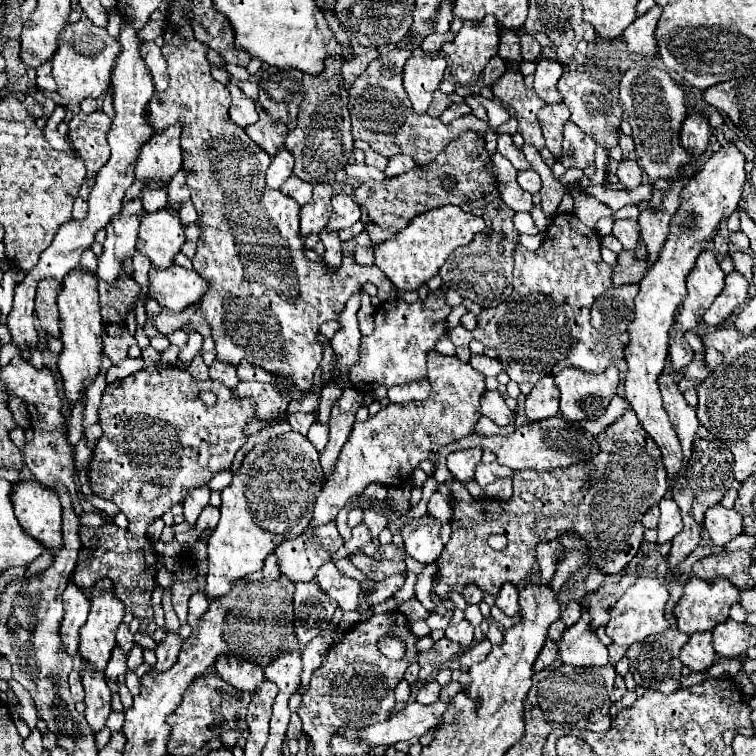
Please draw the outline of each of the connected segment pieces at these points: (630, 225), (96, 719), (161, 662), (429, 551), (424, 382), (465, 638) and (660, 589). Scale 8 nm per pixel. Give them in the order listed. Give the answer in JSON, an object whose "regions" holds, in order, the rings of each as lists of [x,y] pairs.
{"regions":[[[[616,220],[612,234],[622,242],[624,250],[632,250],[640,240],[640,224],[638,220]]],[[[80,660],[80,676],[82,676],[82,684],[84,684],[84,704],[86,704],[86,720],[90,724],[90,728],[94,732],[98,732],[100,728],[104,728],[108,714],[112,712],[110,708],[110,688],[106,686],[104,680],[104,672],[92,670],[92,666],[88,666],[88,662]]],[[[168,630],[168,632],[166,632],[166,638],[156,646],[158,662],[154,664],[154,668],[156,668],[156,670],[168,670],[168,668],[176,662],[176,656],[178,656],[178,652],[180,652],[180,646],[182,646],[180,634]]],[[[424,514],[420,518],[408,518],[408,524],[400,530],[408,556],[424,564],[438,560],[438,556],[442,554],[442,542],[438,536],[440,528],[440,520],[430,514]]],[[[420,378],[420,382],[408,382],[408,384],[396,384],[388,388],[390,402],[410,402],[410,400],[424,400],[430,394],[430,382],[428,378]]],[[[464,618],[460,624],[452,624],[450,628],[446,628],[446,638],[462,646],[470,646],[474,640],[474,626],[470,624],[470,620]]],[[[636,578],[636,582],[626,590],[626,594],[612,606],[610,622],[606,624],[606,634],[614,640],[616,646],[628,648],[634,642],[646,640],[646,636],[660,634],[668,630],[668,622],[664,618],[664,606],[668,602],[668,588],[660,584],[656,578]]]]}

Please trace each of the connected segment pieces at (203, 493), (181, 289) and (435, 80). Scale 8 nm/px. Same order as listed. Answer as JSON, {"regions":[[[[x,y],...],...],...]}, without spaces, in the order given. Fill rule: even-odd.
{"regions":[[[[200,486],[188,492],[188,498],[184,500],[184,520],[192,526],[196,524],[202,508],[210,502],[210,490],[208,486]]],[[[178,264],[166,270],[152,268],[148,272],[148,296],[170,310],[184,310],[198,304],[206,290],[208,282],[200,278],[196,270],[186,270]]],[[[414,54],[404,64],[402,80],[412,108],[418,114],[424,114],[432,102],[432,94],[438,90],[446,70],[444,56],[420,56]]]]}

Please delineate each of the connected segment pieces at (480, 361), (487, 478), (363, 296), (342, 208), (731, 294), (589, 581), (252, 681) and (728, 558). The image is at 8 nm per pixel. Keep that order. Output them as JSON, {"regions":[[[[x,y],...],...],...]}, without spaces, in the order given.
{"regions":[[[[484,354],[472,356],[472,358],[470,358],[470,366],[472,366],[474,370],[478,370],[480,374],[484,374],[484,376],[496,376],[498,372],[504,370],[496,358],[490,358],[490,356],[484,356]]],[[[492,462],[492,464],[478,464],[476,466],[476,482],[484,488],[488,484],[492,484],[494,480],[500,480],[500,478],[508,478],[512,480],[514,478],[514,470],[508,470],[508,466],[500,466],[498,462]]],[[[364,288],[358,290],[360,294],[360,308],[358,308],[358,324],[360,324],[360,332],[362,336],[370,334],[374,330],[374,308],[370,306],[370,296],[366,294]]],[[[336,194],[332,198],[332,216],[328,222],[328,230],[342,230],[360,220],[360,206],[354,202],[350,194]]],[[[730,272],[724,280],[724,290],[714,298],[712,306],[704,314],[704,322],[708,326],[718,326],[720,322],[724,322],[748,298],[748,282],[740,272]]],[[[590,568],[590,574],[586,578],[586,592],[598,590],[600,584],[602,584],[602,580],[604,580],[604,572],[600,568]]],[[[220,656],[214,664],[216,674],[230,686],[234,686],[240,692],[254,694],[256,686],[262,686],[264,682],[264,670],[262,666],[246,660],[238,660],[232,656]]],[[[746,550],[736,552],[720,552],[706,556],[694,564],[694,576],[702,580],[714,578],[728,578],[738,590],[750,590],[754,586],[752,576],[748,574],[752,560]]]]}

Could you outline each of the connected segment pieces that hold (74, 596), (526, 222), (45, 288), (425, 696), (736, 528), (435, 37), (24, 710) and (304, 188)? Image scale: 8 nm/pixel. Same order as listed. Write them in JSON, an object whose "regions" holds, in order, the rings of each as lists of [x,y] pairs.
{"regions":[[[[72,582],[66,586],[62,598],[64,598],[66,614],[64,614],[64,620],[60,626],[60,636],[62,636],[62,642],[68,648],[68,652],[74,656],[78,652],[78,630],[84,626],[84,622],[88,618],[90,602],[88,602],[86,594]]],[[[516,212],[516,216],[514,216],[514,226],[516,226],[518,232],[524,232],[524,234],[538,234],[538,228],[536,228],[536,224],[534,224],[530,212],[528,212],[528,214]]],[[[42,280],[36,292],[36,314],[40,326],[48,336],[60,336],[60,312],[56,310],[56,296],[60,290],[60,280]]],[[[436,680],[424,682],[424,684],[418,688],[418,692],[416,692],[416,702],[424,704],[424,706],[426,706],[426,704],[432,704],[432,702],[436,702],[440,688],[442,688],[442,686],[440,686]]],[[[716,504],[704,514],[704,530],[716,546],[724,546],[742,534],[742,516],[736,510]]],[[[448,32],[446,34],[442,33],[433,33],[427,36],[421,43],[421,49],[428,55],[434,55],[440,48],[454,36],[452,33]]],[[[6,680],[6,684],[10,686],[10,690],[14,690],[18,702],[20,702],[20,708],[16,708],[18,716],[34,730],[36,722],[38,722],[38,716],[36,716],[36,708],[34,708],[34,702],[32,702],[32,696],[28,694],[26,688],[22,688],[16,680]]],[[[292,174],[292,178],[288,178],[288,182],[284,182],[284,186],[280,186],[280,190],[286,196],[292,196],[300,206],[304,206],[312,200],[312,182],[300,180],[300,178],[296,178],[296,174]]]]}

